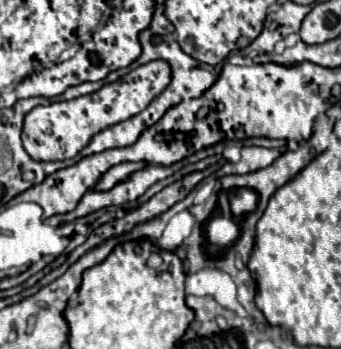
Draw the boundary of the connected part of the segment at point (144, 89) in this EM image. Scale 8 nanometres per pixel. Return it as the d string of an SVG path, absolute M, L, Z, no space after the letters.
M155 60L155 62L135 68L133 72L125 74L117 82L105 84L101 90L93 94L79 96L67 102L53 102L47 106L37 106L25 116L23 132L21 132L23 148L33 160L39 160L39 162L69 160L75 154L79 154L97 132L113 124L119 124L123 120L129 120L131 116L145 110L149 102L155 96L159 96L169 82L171 82L169 64L163 60Z

